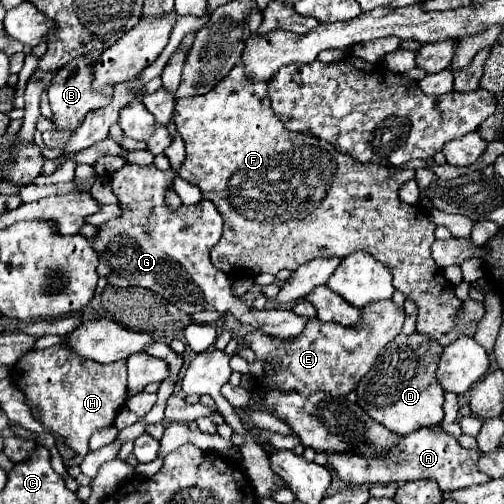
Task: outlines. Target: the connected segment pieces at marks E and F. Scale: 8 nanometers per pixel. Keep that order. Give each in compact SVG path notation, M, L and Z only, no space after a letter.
M378 301L374 305L366 305L364 313L368 313L368 321L364 321L366 325L362 327L320 323L314 317L308 321L308 329L304 329L304 333L296 341L280 341L256 329L244 335L244 347L254 349L260 361L272 363L274 375L264 377L270 387L278 387L284 391L296 389L304 395L316 391L328 391L334 397L344 397L346 393L356 389L358 381L368 373L378 353L402 331L404 323L404 311L396 309L392 301Z
M238 63L236 69L232 69L210 93L206 95L200 95L200 97L184 97L182 101L176 101L176 109L174 109L174 123L178 127L178 133L182 135L184 143L186 143L186 161L180 169L180 177L186 179L188 183L196 185L202 193L204 193L204 199L210 199L214 203L214 207L218 209L218 213L224 217L224 235L222 239L218 241L218 245L210 251L210 259L212 259L212 265L220 271L224 271L228 277L232 279L254 279L256 275L260 273L278 273L280 269L298 269L300 265L304 263L310 263L312 259L316 257L338 257L338 259L344 259L348 257L350 253L354 251L368 251L370 255L374 255L380 263L384 263L390 273L392 273L392 283L394 283L394 289L404 293L406 299L414 301L416 307L418 307L418 321L416 321L416 331L418 333L424 333L432 339L436 339L440 345L448 345L452 343L456 337L460 335L473 335L477 330L478 322L460 323L458 321L458 313L460 313L460 305L462 301L454 295L454 287L450 281L446 281L444 277L444 271L438 269L438 265L434 263L432 255L430 255L430 247L434 243L434 229L436 225L428 219L426 211L418 205L408 205L404 201L398 199L398 187L412 179L414 177L414 171L412 169L406 169L402 173L398 173L394 179L388 177L388 171L386 167L378 167L378 165L368 165L368 163L360 163L348 155L342 155L336 147L330 147L324 139L320 137L314 137L312 133L306 133L306 131L288 131L284 127L284 123L276 117L276 113L272 111L270 107L270 101L268 101L268 95L266 95L266 83L260 81L260 83L252 83L246 73L244 73L244 65Z

